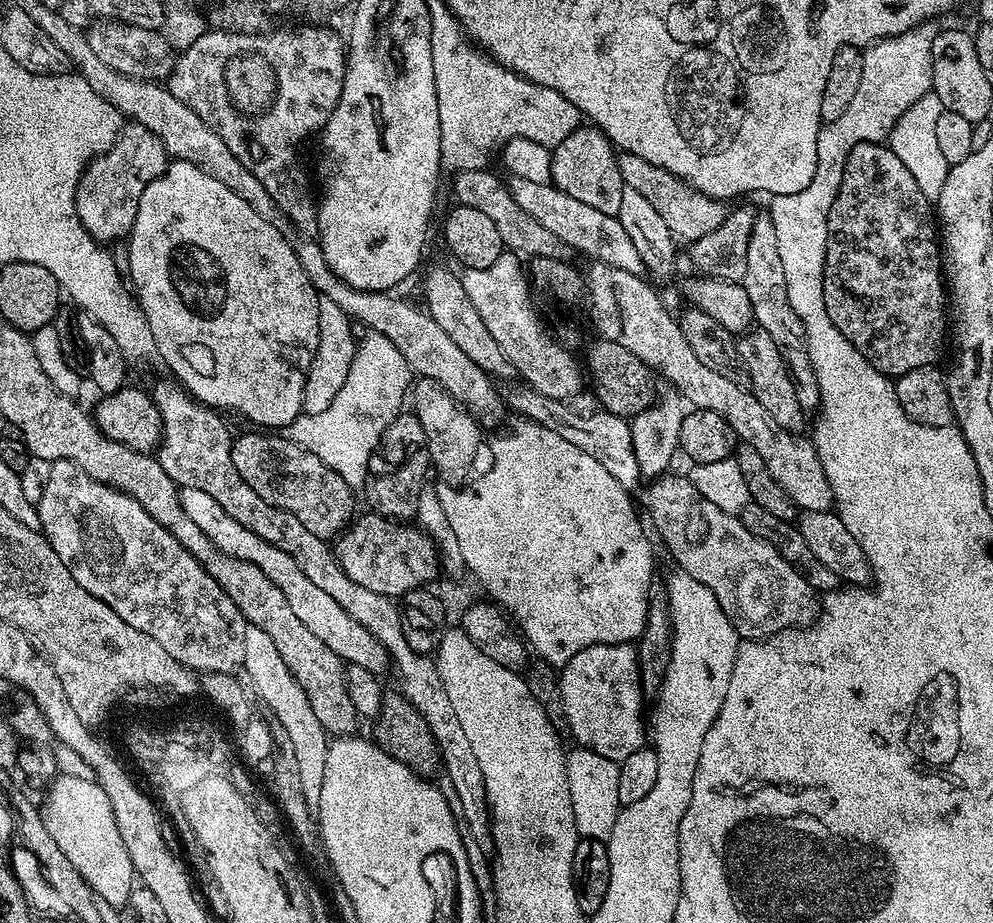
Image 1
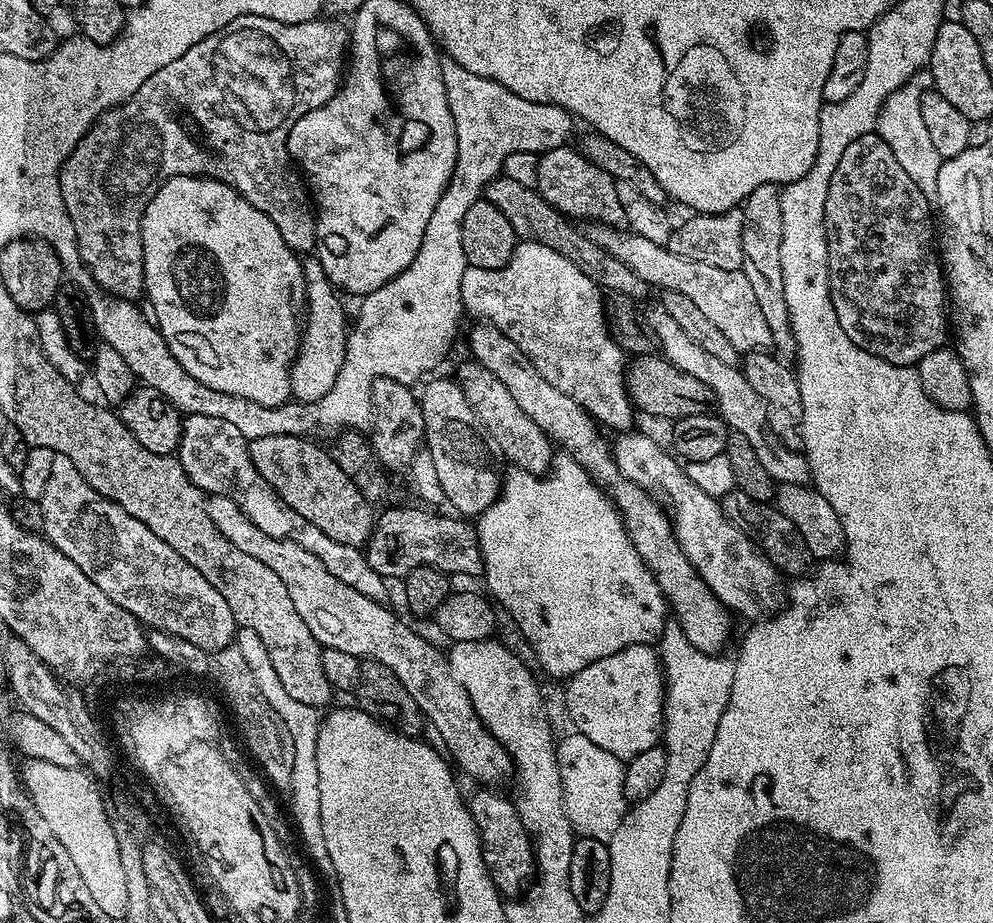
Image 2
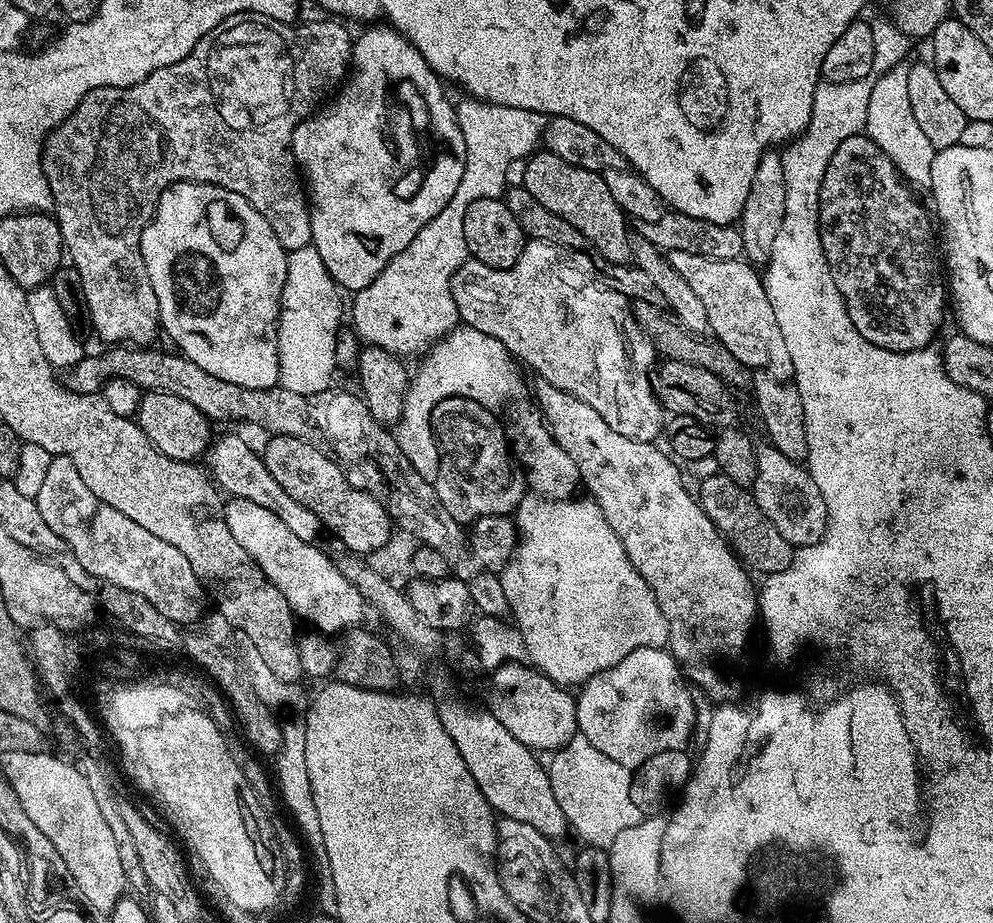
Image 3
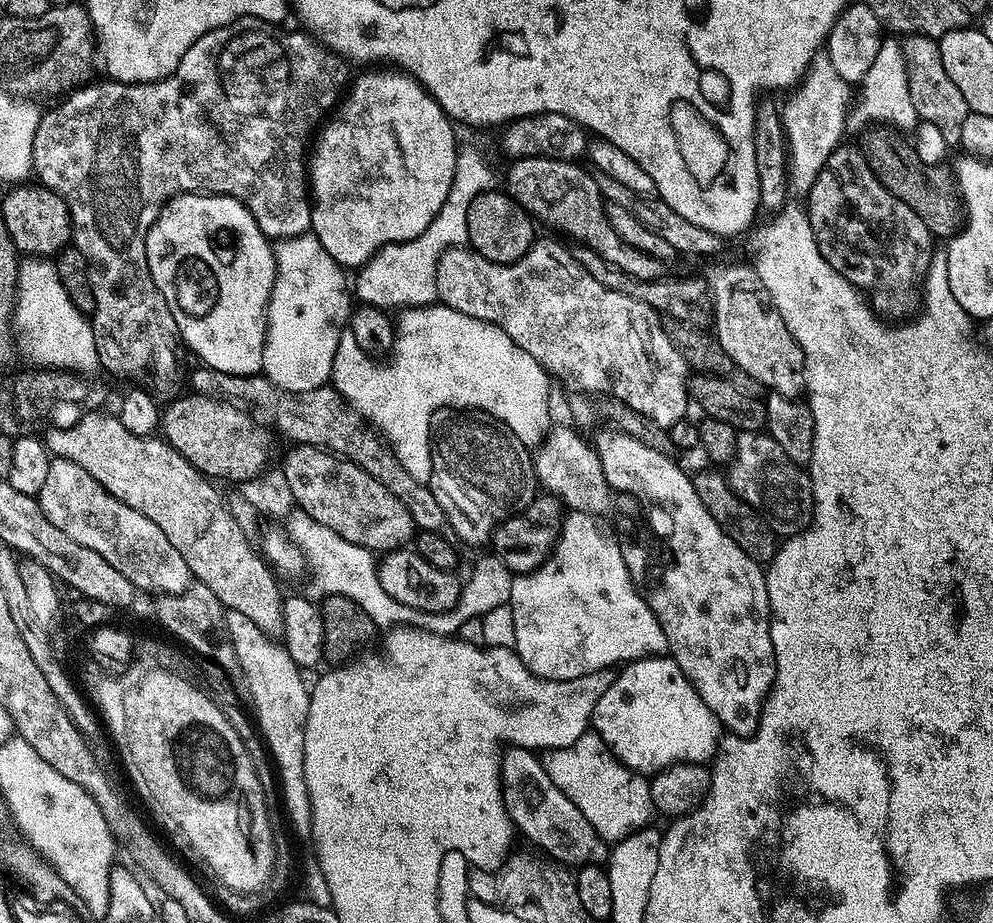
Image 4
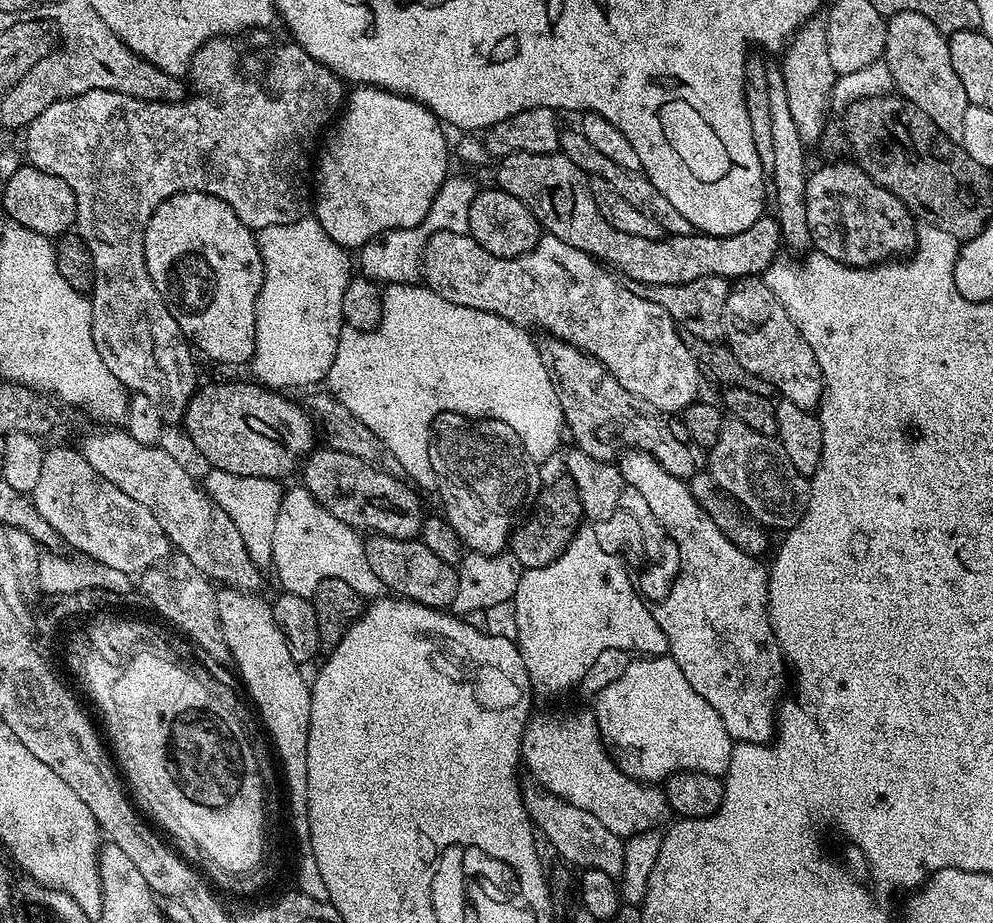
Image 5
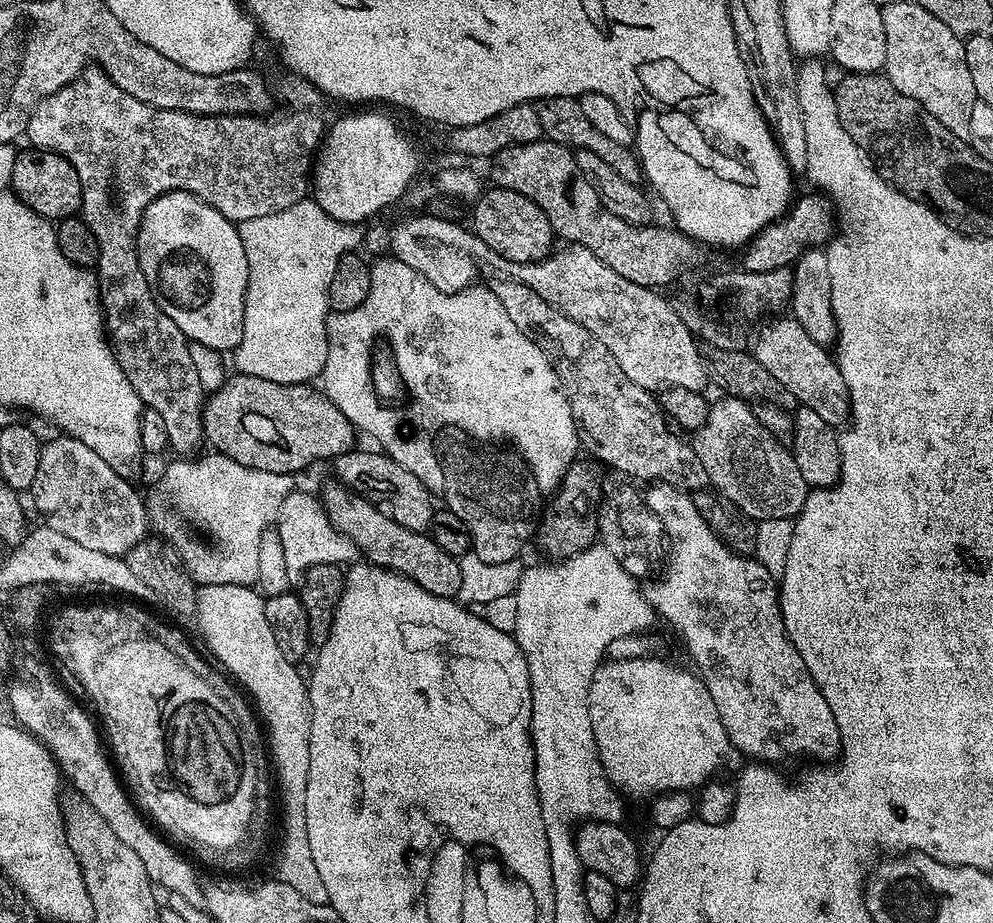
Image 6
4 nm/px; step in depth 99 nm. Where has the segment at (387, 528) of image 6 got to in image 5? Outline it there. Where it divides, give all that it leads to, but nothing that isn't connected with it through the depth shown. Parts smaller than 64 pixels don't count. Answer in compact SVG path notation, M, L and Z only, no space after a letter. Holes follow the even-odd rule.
M376 536L364 540L366 557L370 560L383 587L389 593L405 600L413 600L427 608L451 609L458 592L458 571L453 565L442 562L438 554L421 544L419 539L399 540L389 536Z

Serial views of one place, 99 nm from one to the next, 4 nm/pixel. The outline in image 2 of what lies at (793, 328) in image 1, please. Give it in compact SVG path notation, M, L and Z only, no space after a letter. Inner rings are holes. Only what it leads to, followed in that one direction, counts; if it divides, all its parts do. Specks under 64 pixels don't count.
M777 185L758 186L742 205L744 229L742 230L742 271L750 278L750 287L754 290L758 307L770 325L770 336L775 355L785 362L797 359L798 349L794 342L794 330L790 326L790 310L786 310L786 290L782 274L782 192Z

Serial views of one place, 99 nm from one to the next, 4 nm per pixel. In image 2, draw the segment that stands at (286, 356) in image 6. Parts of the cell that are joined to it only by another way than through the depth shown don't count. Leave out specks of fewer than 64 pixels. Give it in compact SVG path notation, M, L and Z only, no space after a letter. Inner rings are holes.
M308 258L302 264L302 296L308 299L308 313L302 316L302 335L300 350L296 353L296 360L292 363L292 395L293 401L301 404L313 404L322 398L338 382L338 370L342 370L342 362L346 358L346 342L350 331L349 325L344 324L344 304L341 293L333 288L330 278L326 278L326 270L322 270L319 260Z

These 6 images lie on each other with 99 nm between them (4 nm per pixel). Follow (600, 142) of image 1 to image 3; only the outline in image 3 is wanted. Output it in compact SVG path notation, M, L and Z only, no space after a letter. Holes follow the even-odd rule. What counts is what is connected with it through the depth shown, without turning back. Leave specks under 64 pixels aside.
M547 150L537 151L527 157L526 161L523 187L534 194L537 202L542 202L546 210L558 214L558 218L566 218L566 222L577 228L592 243L593 249L602 254L604 260L619 264L631 261L632 251L628 245L629 221L618 202L614 202L601 173L570 166L570 162L562 162L562 158Z

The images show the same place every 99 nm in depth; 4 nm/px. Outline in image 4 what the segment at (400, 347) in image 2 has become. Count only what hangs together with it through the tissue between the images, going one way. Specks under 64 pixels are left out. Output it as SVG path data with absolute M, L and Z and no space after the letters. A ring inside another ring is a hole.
M461 147L456 153L456 173L450 186L450 194L438 210L434 222L418 234L418 238L407 240L401 244L387 244L380 252L376 252L371 260L359 269L354 276L354 296L361 305L389 310L405 310L422 308L437 303L438 297L438 262L448 248L458 248L468 244L466 230L466 210L470 210L470 202L478 198L478 194L493 191L496 176L488 165L488 160L476 148Z

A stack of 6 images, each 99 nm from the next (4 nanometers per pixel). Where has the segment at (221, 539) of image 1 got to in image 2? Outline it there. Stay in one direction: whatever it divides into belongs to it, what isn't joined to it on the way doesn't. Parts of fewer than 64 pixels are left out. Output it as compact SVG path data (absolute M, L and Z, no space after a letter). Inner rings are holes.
M225 496L207 497L210 522L218 526L218 530L238 550L250 554L250 558L258 558L282 578L282 586L290 594L290 602L294 602L294 610L298 610L302 622L310 626L310 634L324 648L343 650L346 654L354 654L357 658L371 658L382 662L382 666L394 670L398 674L398 682L406 686L410 698L420 708L429 725L436 727L438 735L444 739L448 747L447 755L454 761L461 773L473 776L484 786L496 786L499 780L513 775L512 756L504 749L504 745L496 741L490 730L476 716L474 706L470 702L470 694L458 682L448 665L447 655L439 652L424 636L419 636L412 628L403 624L401 617L372 600L368 596L358 594L346 582L340 582L302 546L293 540L279 540L270 534L264 534L250 518L234 502Z

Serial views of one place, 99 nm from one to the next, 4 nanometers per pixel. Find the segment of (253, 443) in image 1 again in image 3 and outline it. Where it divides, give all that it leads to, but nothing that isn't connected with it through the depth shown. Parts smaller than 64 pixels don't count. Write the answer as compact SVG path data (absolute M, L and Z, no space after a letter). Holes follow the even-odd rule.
M272 436L269 441L262 448L266 470L274 474L274 482L278 482L298 506L306 506L306 510L318 514L321 525L327 531L329 528L352 552L376 554L380 547L387 545L394 521L382 501L354 487L348 473L322 450L293 436Z

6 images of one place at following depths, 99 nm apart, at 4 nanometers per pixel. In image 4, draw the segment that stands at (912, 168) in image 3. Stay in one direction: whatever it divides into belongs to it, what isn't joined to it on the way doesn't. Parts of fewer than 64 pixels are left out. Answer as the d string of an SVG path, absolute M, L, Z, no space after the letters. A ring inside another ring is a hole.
M896 38L881 39L878 55L874 57L874 63L870 70L866 70L864 79L858 85L858 95L848 113L847 131L852 133L859 128L868 130L873 126L887 126L892 130L900 130L896 128L912 128L915 124L918 124L918 117L914 110L914 102L910 102L903 43Z

